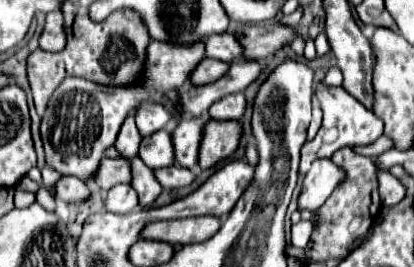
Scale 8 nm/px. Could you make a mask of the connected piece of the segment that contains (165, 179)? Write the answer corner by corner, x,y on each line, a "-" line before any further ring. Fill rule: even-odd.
163,167
155,171
157,181
163,185
163,189
175,189
175,187
187,187
195,181
195,173
191,169
183,169
183,167

